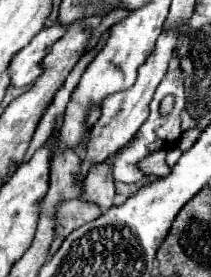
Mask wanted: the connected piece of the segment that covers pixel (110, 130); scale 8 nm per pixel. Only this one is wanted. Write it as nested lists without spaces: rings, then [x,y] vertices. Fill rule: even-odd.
[[[176,28],[174,30],[164,30],[160,34],[154,50],[148,54],[146,62],[140,66],[138,78],[134,82],[134,86],[128,88],[126,92],[116,92],[116,94],[110,94],[108,98],[104,98],[104,102],[102,102],[102,116],[100,116],[100,120],[94,124],[94,128],[88,134],[86,158],[82,160],[80,178],[76,178],[76,180],[84,180],[92,166],[102,164],[106,158],[116,154],[116,150],[120,150],[120,146],[126,146],[126,142],[132,140],[136,130],[144,124],[144,120],[148,118],[148,104],[150,104],[150,100],[154,96],[154,90],[160,84],[160,80],[164,78],[164,74],[168,72],[170,62],[174,58],[174,48],[176,48],[176,42],[178,42],[176,36],[178,36]]]

